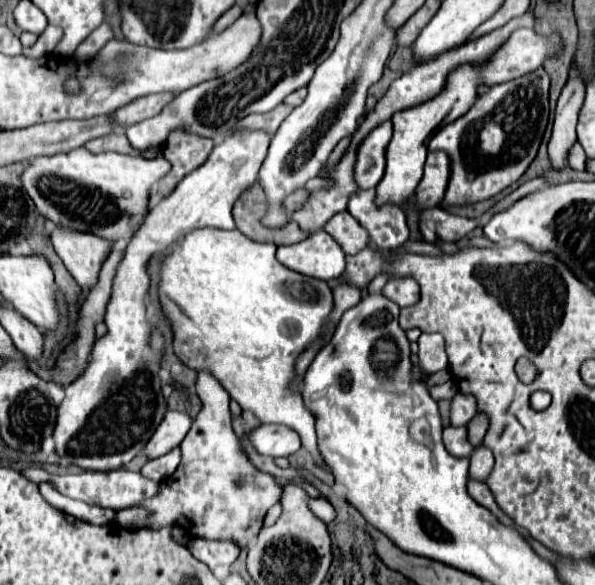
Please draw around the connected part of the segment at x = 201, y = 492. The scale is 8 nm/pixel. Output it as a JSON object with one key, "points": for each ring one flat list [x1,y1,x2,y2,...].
{"points":[[198,372,196,394,202,400,202,410,194,420,190,432,182,440,182,462,174,472,174,478,160,482,160,494,148,498,138,508,146,510,148,516,138,526,128,528,150,528,160,526,182,526,190,536,206,540,230,540,240,548,246,548,252,538,258,536,268,508,280,498,280,486,272,474,266,474,248,460,242,452,238,436,232,430,230,418,230,396,208,372]]}

